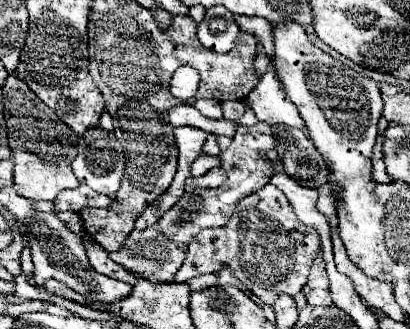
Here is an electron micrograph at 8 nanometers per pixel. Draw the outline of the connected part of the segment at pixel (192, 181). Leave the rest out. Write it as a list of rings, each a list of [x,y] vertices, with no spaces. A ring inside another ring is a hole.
[[[214,167],[212,171],[208,171],[206,175],[202,175],[202,177],[193,178],[189,177],[186,180],[184,187],[186,189],[195,189],[195,188],[216,188],[222,185],[224,182],[224,173],[218,169],[218,167]]]

